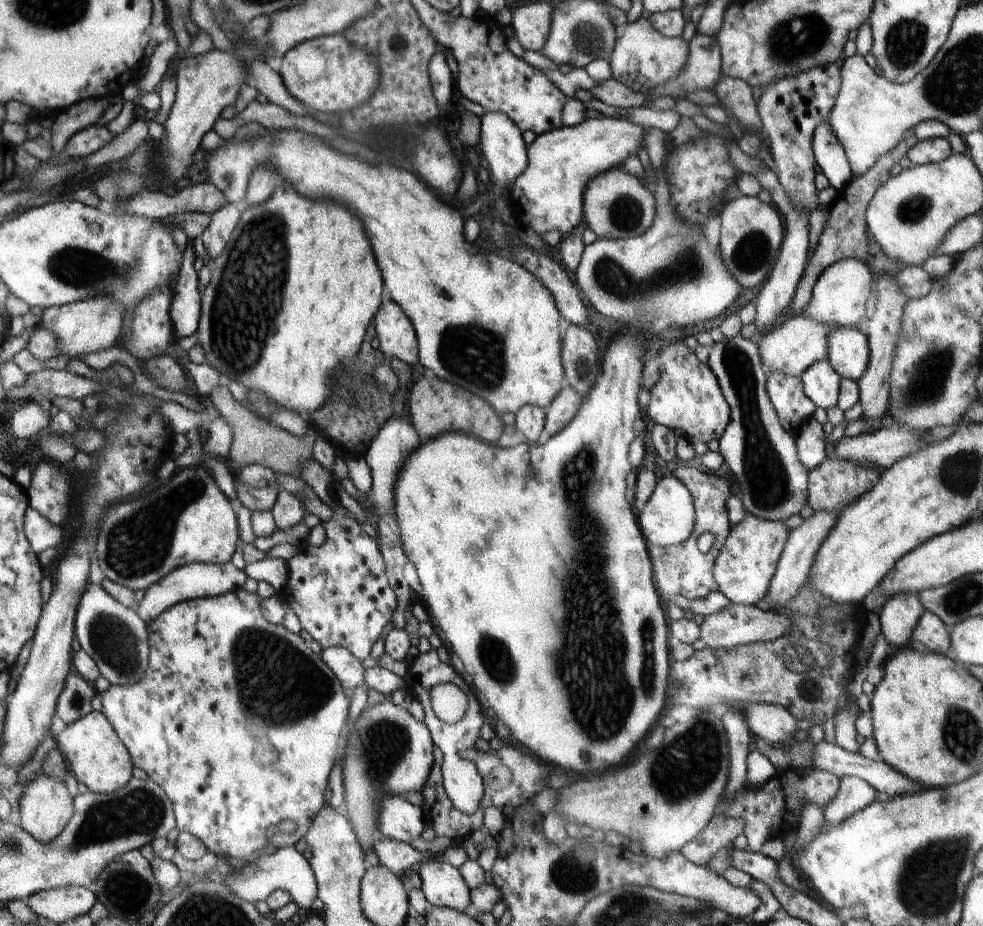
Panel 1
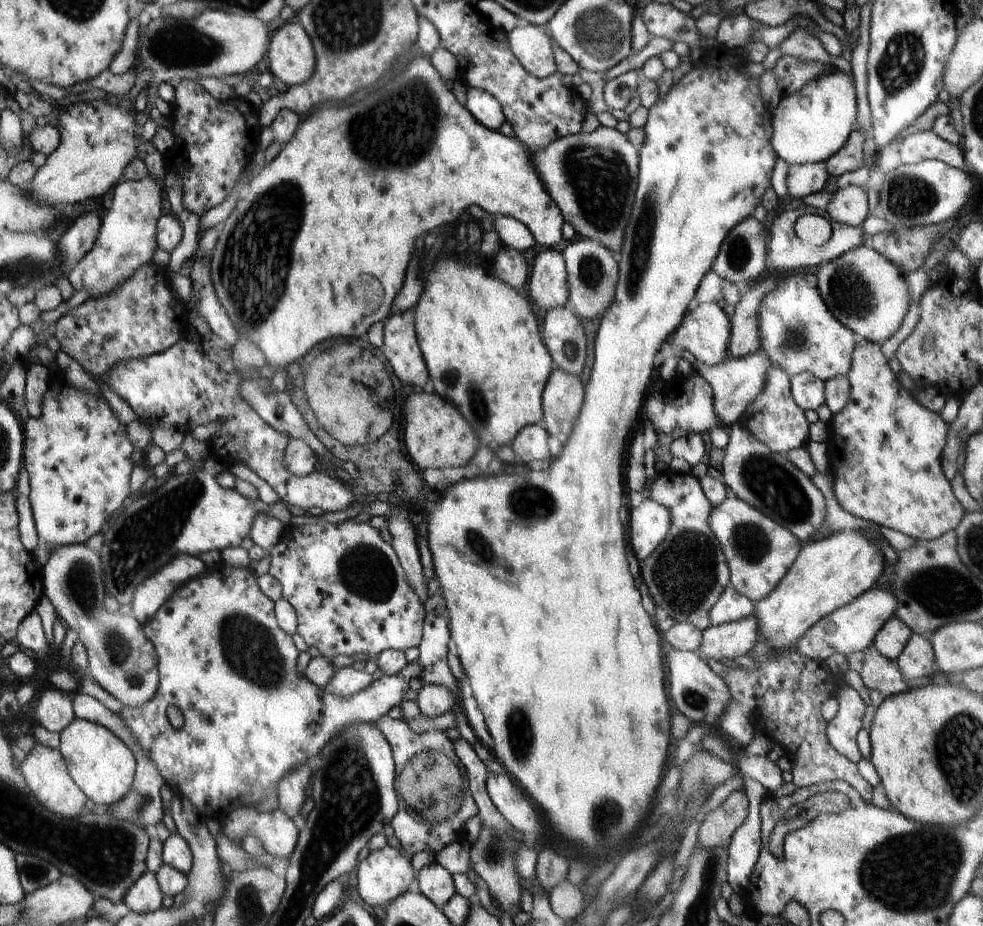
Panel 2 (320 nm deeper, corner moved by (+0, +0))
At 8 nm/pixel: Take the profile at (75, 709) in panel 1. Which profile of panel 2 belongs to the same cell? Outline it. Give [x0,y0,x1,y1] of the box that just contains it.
[34,690,77,732]

